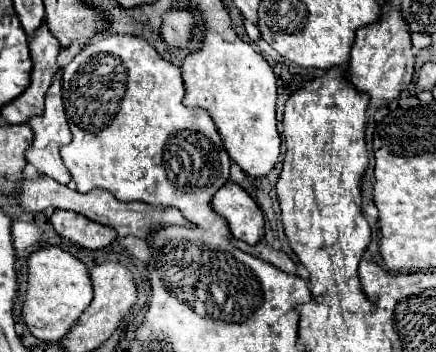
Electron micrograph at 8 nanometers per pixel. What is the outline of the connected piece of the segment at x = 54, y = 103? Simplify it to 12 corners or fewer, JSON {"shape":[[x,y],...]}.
{"shape":[[61,71],[53,77],[27,163],[67,185],[59,147],[73,139],[63,107]]}

